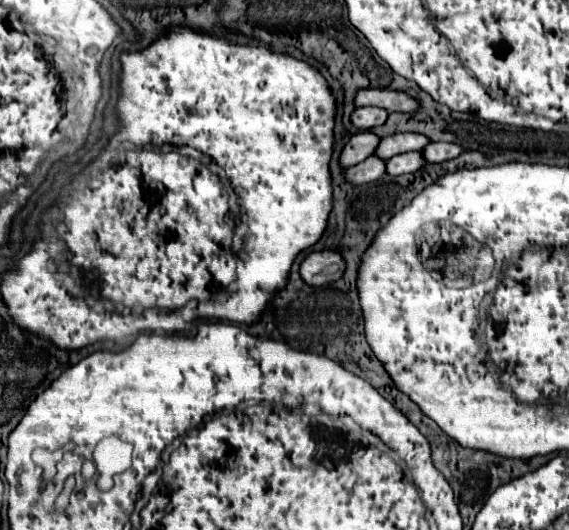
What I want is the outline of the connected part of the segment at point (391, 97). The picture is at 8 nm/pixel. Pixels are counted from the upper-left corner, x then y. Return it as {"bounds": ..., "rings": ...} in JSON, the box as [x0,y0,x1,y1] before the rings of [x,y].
{"bounds":[356,89,420,113],"rings":[[[362,89],[356,95],[356,107],[360,105],[378,105],[386,111],[402,111],[402,113],[416,113],[420,101],[404,91],[390,91],[390,89]]]}

